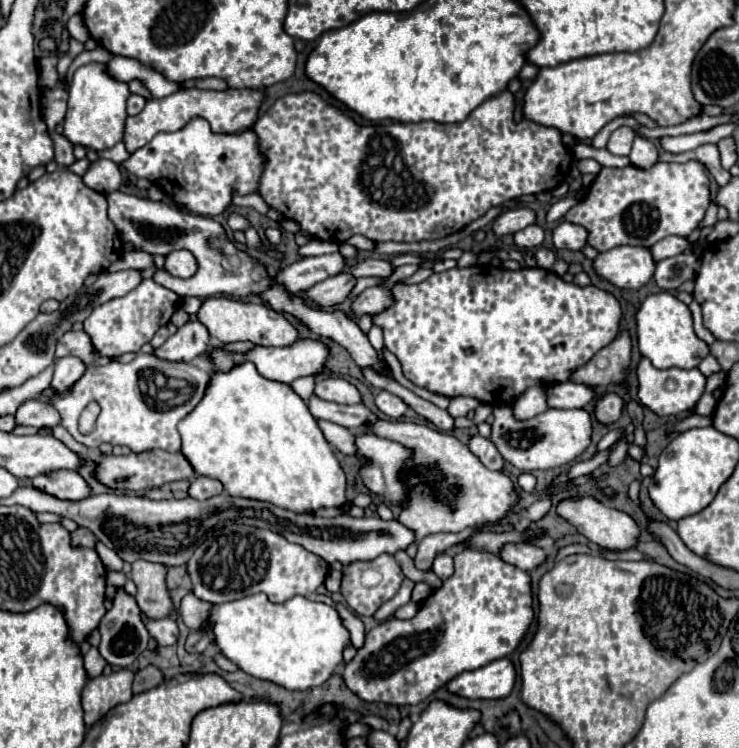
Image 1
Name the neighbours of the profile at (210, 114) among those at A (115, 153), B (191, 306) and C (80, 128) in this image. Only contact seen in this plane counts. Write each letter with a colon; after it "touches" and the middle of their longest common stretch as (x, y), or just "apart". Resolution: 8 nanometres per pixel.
A: touches (125, 147)
B: apart
C: touches (123, 127)

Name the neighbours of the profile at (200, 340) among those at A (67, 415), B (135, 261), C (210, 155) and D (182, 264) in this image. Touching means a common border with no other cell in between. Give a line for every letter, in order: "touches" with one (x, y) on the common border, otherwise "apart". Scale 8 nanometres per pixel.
A: touches (166, 360)
B: apart
C: apart
D: apart

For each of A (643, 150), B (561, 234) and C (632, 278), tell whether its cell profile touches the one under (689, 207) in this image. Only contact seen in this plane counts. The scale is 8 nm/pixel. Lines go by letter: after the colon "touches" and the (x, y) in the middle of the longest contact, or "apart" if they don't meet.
A: touches (643, 168)
B: touches (579, 225)
C: touches (625, 245)

